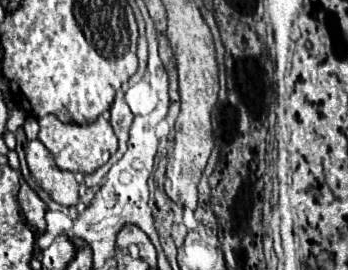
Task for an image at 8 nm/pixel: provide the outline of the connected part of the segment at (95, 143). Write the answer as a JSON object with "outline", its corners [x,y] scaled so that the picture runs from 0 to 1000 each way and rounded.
{"outline":[[[152,422],[112,437],[112,519],[135,541],[135,556],[152,570],[158,607],[170,630],[198,630],[198,637],[233,637],[233,644],[261,644],[284,615],[296,615],[319,563],[336,556],[336,511],[325,496],[325,474],[307,437],[284,430],[267,459],[181,459],[170,452]]]}

